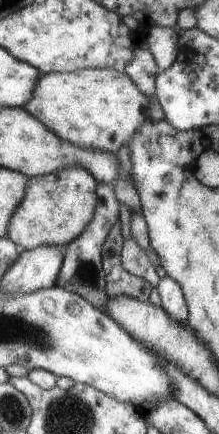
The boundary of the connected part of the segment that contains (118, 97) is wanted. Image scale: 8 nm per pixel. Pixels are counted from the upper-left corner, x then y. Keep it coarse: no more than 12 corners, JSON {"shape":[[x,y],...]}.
{"shape":[[42,74],[23,109],[63,141],[116,153],[150,118],[129,75]]}

